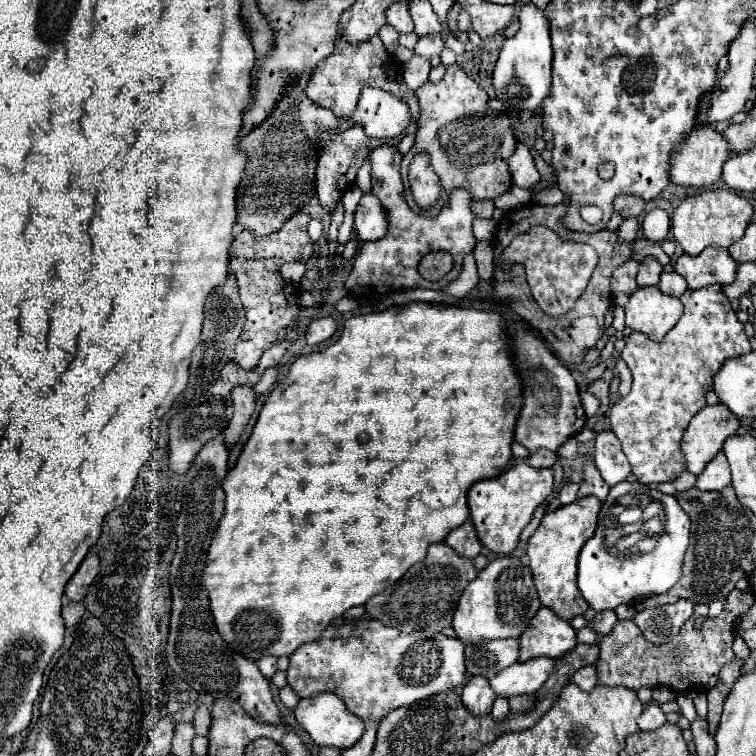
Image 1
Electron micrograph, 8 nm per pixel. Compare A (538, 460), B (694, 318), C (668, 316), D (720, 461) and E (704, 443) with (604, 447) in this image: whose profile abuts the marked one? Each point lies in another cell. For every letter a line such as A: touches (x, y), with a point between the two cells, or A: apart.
A: apart
B: touches (621, 447)
C: apart
D: apart
E: apart

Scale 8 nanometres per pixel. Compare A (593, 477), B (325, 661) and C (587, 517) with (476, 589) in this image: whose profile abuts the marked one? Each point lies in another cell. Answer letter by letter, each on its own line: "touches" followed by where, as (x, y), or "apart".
A: apart
B: touches (460, 639)
C: touches (534, 582)

